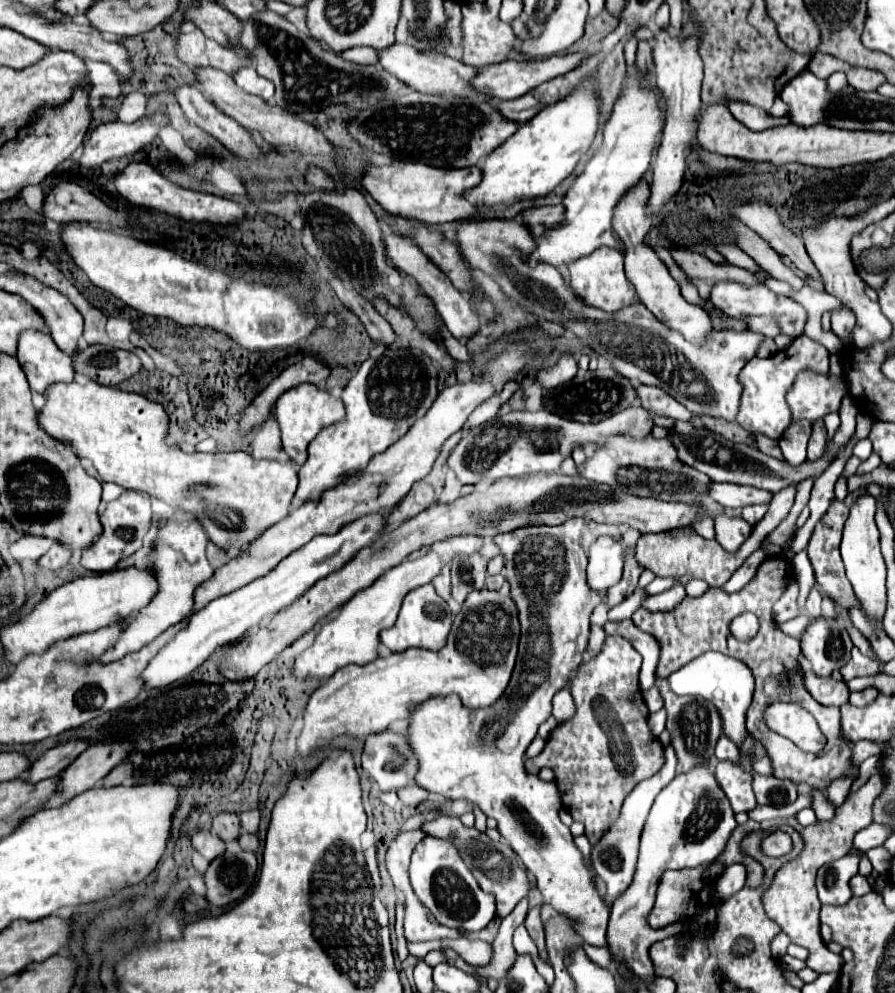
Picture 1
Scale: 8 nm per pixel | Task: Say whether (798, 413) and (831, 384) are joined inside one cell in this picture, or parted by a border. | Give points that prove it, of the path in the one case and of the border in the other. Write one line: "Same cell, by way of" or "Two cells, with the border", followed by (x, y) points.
Same cell, by way of (793, 402)

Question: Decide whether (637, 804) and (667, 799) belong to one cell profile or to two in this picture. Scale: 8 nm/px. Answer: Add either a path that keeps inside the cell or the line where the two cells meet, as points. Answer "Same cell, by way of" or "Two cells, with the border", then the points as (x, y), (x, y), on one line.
Two cells, with the border (631, 884), (636, 871), (640, 836), (646, 818), (649, 816), (656, 796), (661, 792), (661, 789), (664, 789), (676, 777), (678, 772)

